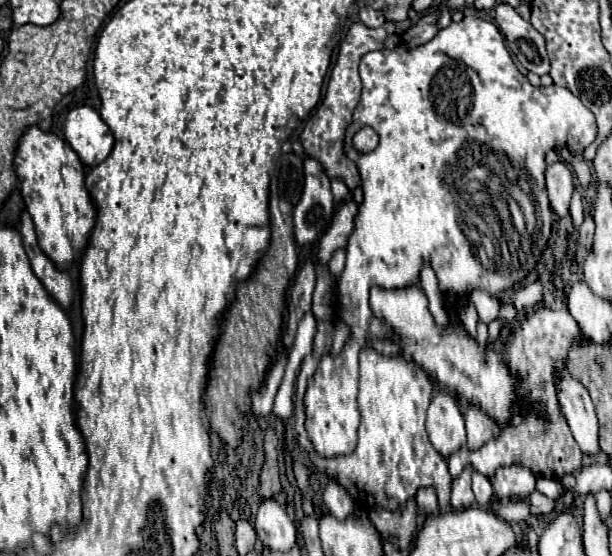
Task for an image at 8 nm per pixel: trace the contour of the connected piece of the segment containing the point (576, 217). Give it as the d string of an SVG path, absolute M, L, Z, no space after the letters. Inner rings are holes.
M577 189L573 191L573 197L571 197L571 217L573 217L575 227L579 227L583 223L583 201L581 201L581 195Z

